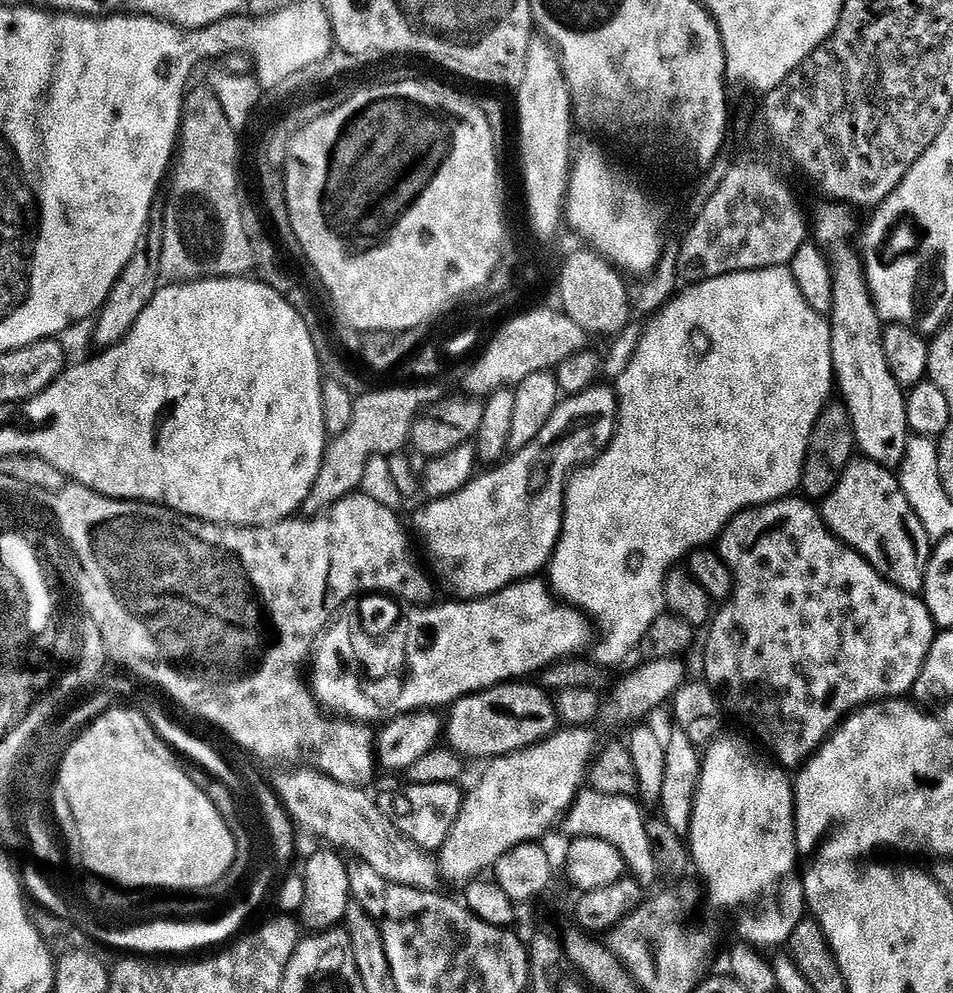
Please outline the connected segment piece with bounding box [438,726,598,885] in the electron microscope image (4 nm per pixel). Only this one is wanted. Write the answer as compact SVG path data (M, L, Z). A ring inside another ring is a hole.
M591 727L566 728L565 732L564 729L557 730L554 735L523 748L520 752L498 756L485 767L488 769L485 770L484 777L477 782L472 793L467 793L456 825L451 828L446 842L440 847L439 875L445 881L453 880L454 883L463 885L477 879L481 874L487 873L484 872L487 868L488 871L495 869L498 858L514 850L514 846L543 841L543 836L567 816L576 796L585 787L588 770L592 767L592 761L598 751L598 743L596 744L596 736Z

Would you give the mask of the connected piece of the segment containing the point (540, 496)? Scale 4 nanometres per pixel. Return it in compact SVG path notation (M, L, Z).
M591 385L586 391L573 393L566 399L559 401L546 426L528 446L486 471L488 473L473 477L461 491L429 501L425 509L415 514L415 537L424 540L437 583L449 587L456 595L453 597L484 599L520 580L537 577L551 563L564 528L564 492L570 475L607 448L619 421L619 400L609 385Z

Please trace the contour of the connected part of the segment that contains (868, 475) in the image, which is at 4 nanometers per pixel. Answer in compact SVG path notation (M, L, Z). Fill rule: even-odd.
M867 458L849 464L836 489L822 502L822 515L829 530L866 558L878 574L904 592L923 593L934 544L891 467Z

